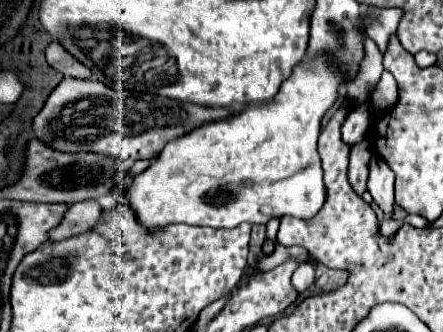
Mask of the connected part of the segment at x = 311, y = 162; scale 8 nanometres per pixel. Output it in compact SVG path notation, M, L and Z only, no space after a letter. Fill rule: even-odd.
M315 58L307 64L297 64L293 74L281 84L281 90L279 94L273 98L271 104L265 104L265 106L247 106L243 112L231 116L231 118L225 118L225 120L219 120L219 122L211 122L211 124L205 124L181 138L175 138L171 140L157 156L157 160L145 170L141 172L139 176L133 178L131 186L125 188L125 196L127 196L127 204L131 206L131 210L135 210L135 216L137 216L137 222L149 232L159 232L163 230L165 226L171 226L171 224L189 224L189 226L211 226L211 228L233 228L241 222L247 222L247 224L267 224L271 218L275 216L295 216L295 218L311 218L319 212L319 208L323 206L325 202L325 186L323 186L323 170L321 170L321 162L319 162L319 154L317 154L317 136L319 136L319 124L321 124L321 116L333 106L333 102L337 100L337 88L339 84L343 82L343 76L331 68L323 58Z

